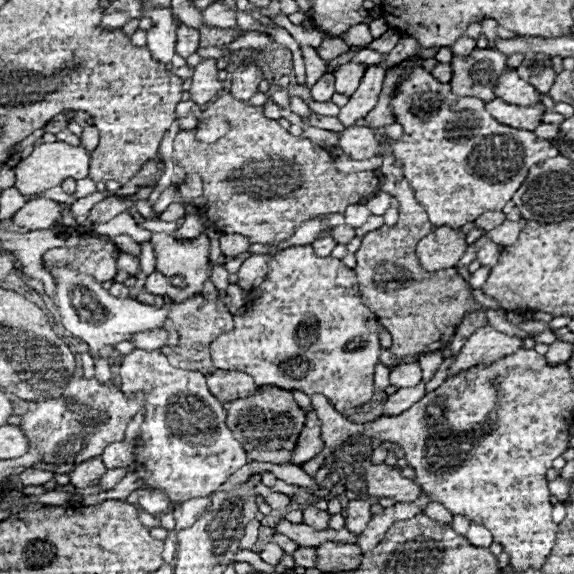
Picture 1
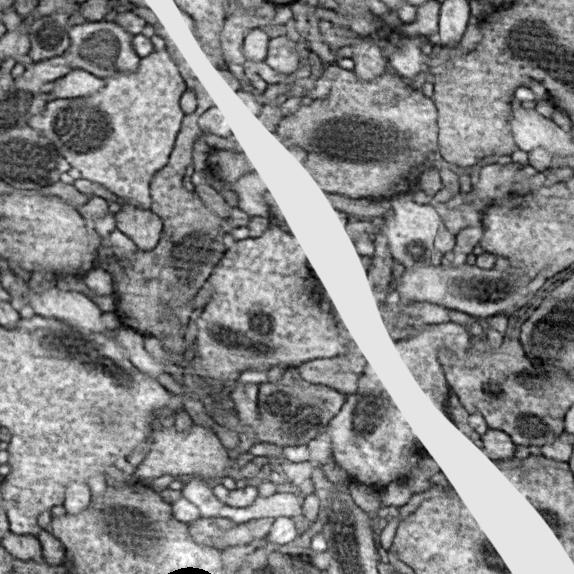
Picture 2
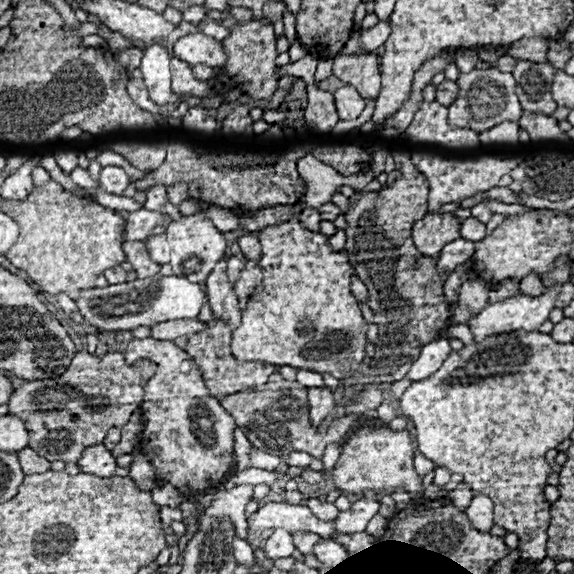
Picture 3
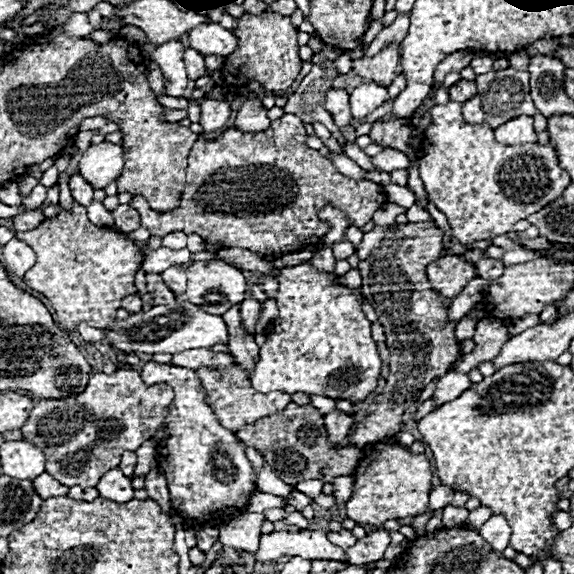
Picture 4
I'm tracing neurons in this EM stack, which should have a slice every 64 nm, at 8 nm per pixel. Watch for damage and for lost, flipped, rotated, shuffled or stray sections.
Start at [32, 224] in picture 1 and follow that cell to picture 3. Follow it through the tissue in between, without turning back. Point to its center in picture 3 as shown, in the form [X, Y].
[15, 188]

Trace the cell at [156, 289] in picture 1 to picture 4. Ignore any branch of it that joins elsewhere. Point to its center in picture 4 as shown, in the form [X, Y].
[174, 278]

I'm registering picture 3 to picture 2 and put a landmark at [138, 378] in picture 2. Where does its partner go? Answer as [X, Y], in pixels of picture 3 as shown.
[425, 389]

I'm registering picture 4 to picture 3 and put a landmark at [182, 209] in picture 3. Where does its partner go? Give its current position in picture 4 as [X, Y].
[200, 249]

